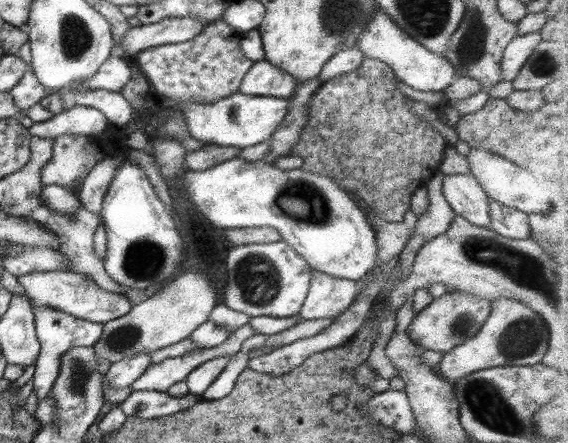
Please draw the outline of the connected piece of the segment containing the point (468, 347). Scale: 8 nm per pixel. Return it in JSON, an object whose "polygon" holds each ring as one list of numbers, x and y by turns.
{"polygon":[[498,297,490,303,490,314,474,337,446,351,438,363,438,374,442,379,453,382,476,370,496,366,530,366,541,362,548,348,549,330,528,306,509,298]]}

